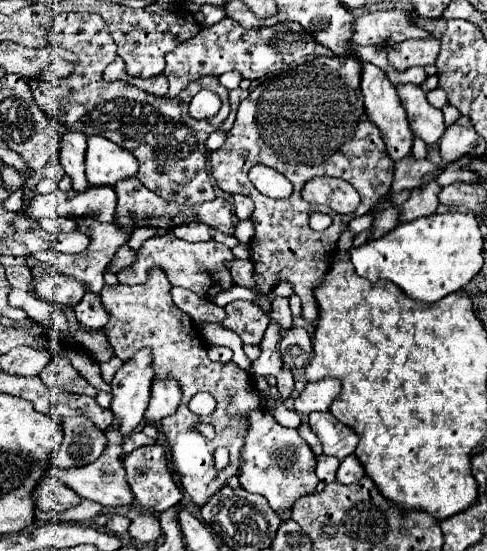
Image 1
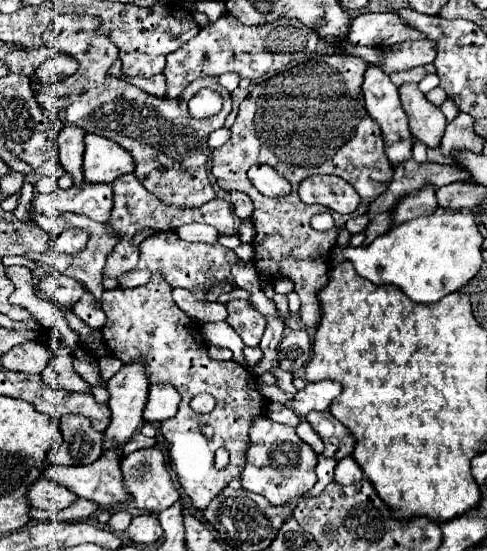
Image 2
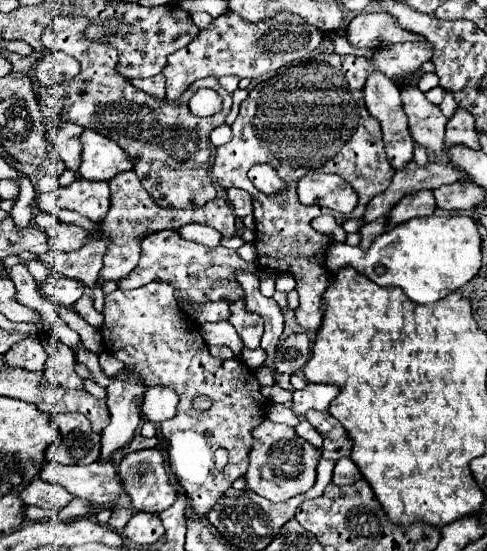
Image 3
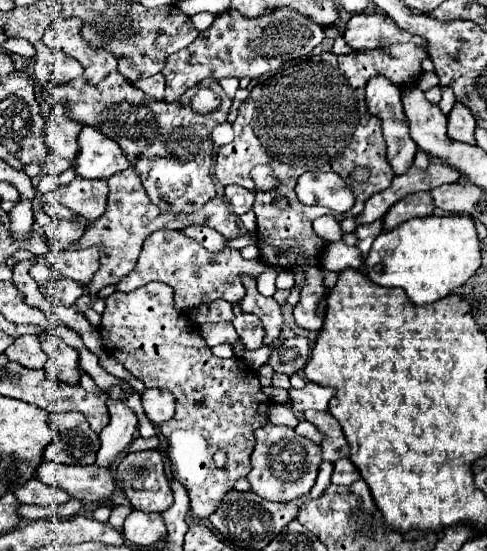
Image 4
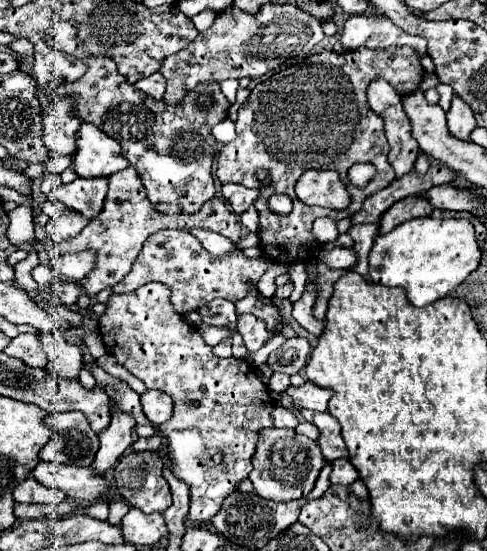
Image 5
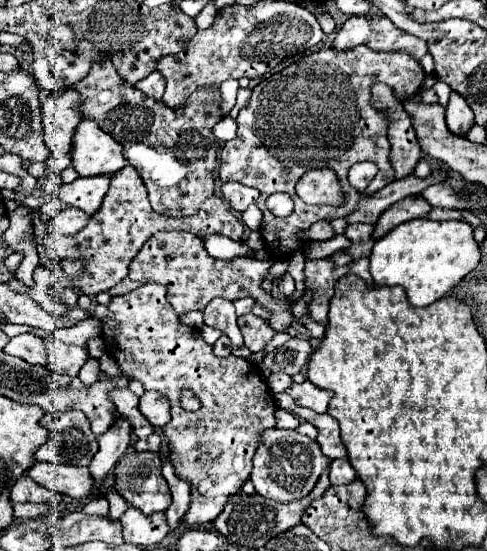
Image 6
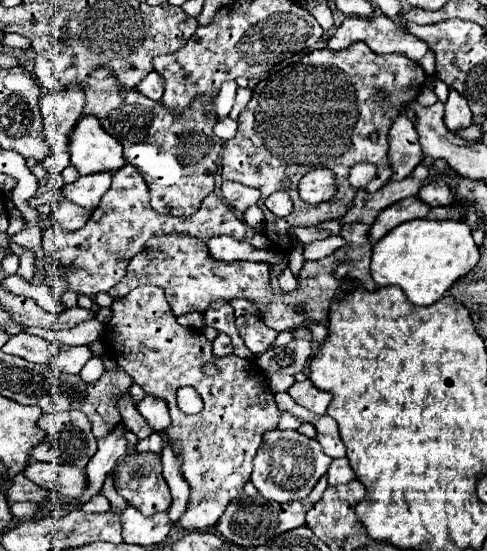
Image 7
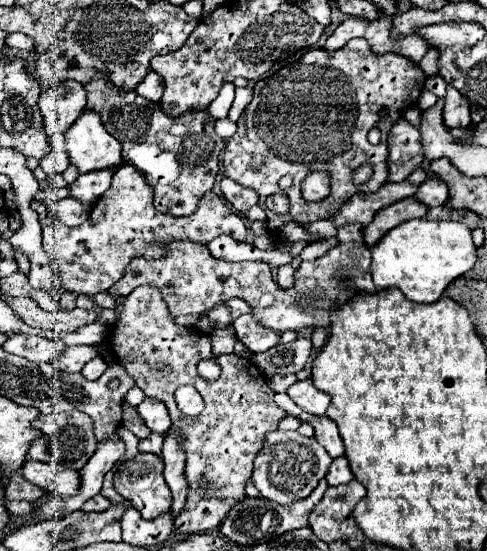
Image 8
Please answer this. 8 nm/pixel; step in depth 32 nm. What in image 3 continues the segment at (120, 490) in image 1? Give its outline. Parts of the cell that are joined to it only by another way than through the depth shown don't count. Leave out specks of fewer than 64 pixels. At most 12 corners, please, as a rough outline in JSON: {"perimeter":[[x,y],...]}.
{"perimeter":[[112,458],[88,466],[50,462],[40,478],[112,506],[124,492]]}

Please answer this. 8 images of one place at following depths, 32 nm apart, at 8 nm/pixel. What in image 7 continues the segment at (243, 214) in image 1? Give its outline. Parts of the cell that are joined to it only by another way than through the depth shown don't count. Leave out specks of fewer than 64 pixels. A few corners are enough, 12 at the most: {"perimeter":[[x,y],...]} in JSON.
{"perimeter":[[222,182],[224,200],[240,214],[260,192],[238,182]]}

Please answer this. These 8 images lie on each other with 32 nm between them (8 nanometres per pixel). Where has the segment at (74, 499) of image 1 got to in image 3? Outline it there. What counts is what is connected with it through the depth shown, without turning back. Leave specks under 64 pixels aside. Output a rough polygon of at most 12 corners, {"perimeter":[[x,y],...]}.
{"perimeter":[[32,480],[20,498],[28,506],[60,510],[74,496],[60,484]]}

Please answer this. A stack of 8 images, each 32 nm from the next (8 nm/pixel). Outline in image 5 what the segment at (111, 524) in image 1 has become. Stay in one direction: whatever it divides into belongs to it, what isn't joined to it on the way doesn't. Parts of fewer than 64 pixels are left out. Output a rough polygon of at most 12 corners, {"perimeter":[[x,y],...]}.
{"perimeter":[[110,500],[108,522],[120,526],[130,510],[128,504]]}

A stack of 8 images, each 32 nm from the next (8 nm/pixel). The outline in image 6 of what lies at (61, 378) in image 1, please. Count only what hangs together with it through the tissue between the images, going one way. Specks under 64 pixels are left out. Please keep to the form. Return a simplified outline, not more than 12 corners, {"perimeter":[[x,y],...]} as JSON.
{"perimeter":[[46,336],[52,374],[78,376],[88,360],[82,346]]}

